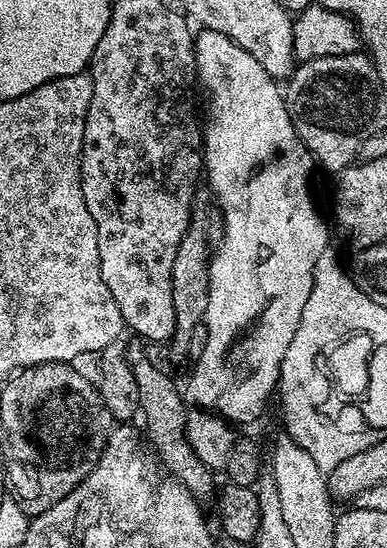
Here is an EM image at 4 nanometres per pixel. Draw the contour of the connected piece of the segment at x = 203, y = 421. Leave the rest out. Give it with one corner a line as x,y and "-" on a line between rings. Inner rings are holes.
199,29
194,34
194,65
196,67
196,82
206,93
206,118
204,114
204,129
202,130
202,152
204,155
204,182
210,185
214,198
218,201
218,210
222,213
222,243
217,243
210,259
210,283
208,284
208,312
206,313
206,343
204,352
193,363
194,371
190,374
186,386
184,382
184,397
186,399
186,439
192,444
192,452
211,472
218,472
225,467
228,460
228,452
236,441
234,434
234,422
241,418
254,418
262,410
262,404
266,397
275,391
280,376
280,368
284,360
284,352
288,352
288,344
292,344
292,336
300,324
300,316
304,312
304,304
308,304
308,296
312,292
314,283
314,269
316,260
327,253
326,226
318,215
318,206
314,203
314,194
310,191
310,166
312,159
306,145
296,136
296,128
292,128
292,120
288,116
288,108
283,91
279,83
264,67
258,63
253,56
248,56
240,44
228,40
220,32

